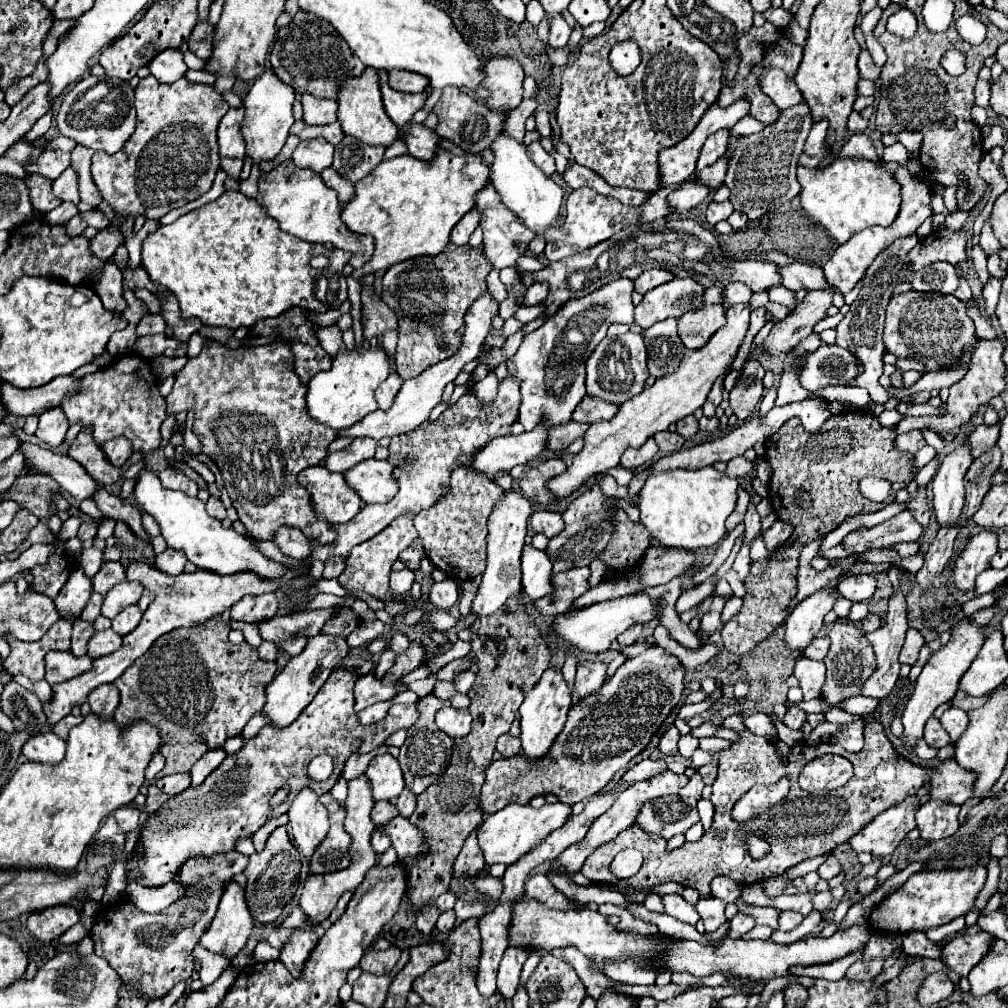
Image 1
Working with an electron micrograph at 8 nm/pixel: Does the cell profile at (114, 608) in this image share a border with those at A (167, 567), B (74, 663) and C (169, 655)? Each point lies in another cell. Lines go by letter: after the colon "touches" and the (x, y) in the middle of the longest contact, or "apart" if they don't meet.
A: apart
B: apart
C: apart

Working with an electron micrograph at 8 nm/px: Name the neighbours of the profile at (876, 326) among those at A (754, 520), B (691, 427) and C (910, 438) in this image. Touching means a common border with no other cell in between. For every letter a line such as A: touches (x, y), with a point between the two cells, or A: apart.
A: apart
B: apart
C: apart

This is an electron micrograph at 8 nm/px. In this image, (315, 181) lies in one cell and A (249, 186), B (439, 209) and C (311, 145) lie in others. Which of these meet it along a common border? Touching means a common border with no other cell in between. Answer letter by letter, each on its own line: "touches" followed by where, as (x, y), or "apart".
A: touches (257, 186)
B: touches (357, 233)
C: touches (304, 167)

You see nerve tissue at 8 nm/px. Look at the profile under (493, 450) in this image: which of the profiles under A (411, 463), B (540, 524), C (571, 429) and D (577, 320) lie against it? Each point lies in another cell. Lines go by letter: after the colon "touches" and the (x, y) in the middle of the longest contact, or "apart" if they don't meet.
A: touches (486, 445)
B: apart
C: touches (546, 438)
D: touches (534, 426)

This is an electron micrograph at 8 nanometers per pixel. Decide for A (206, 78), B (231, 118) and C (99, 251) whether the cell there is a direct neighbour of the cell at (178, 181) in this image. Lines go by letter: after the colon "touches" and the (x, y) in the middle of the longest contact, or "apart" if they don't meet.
A: touches (198, 82)
B: touches (217, 132)
C: touches (113, 231)

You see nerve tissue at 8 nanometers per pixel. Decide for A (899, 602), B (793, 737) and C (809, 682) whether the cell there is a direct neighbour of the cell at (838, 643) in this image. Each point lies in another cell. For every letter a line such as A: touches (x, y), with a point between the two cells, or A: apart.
A: touches (875, 660)
B: apart
C: touches (825, 677)

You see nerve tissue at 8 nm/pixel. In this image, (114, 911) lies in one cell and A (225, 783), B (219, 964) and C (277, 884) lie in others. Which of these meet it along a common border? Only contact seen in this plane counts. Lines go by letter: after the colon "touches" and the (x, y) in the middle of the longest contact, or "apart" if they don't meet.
A: touches (201, 855)
B: touches (192, 951)
C: touches (247, 864)

